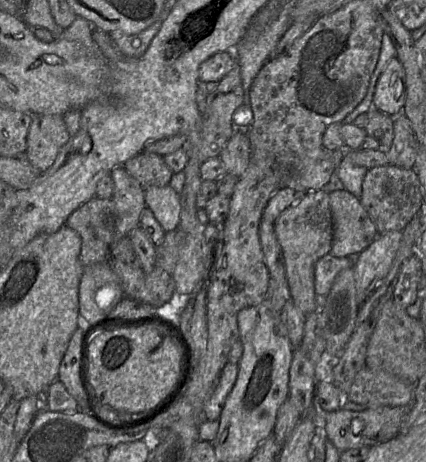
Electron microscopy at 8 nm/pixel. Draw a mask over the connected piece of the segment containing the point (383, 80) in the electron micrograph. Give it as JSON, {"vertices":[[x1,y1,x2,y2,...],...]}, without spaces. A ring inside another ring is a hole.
{"vertices":[[397,57,392,58,376,84,373,107,395,118,405,105,405,71]]}

